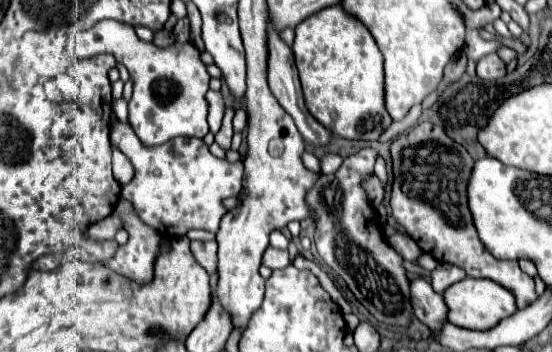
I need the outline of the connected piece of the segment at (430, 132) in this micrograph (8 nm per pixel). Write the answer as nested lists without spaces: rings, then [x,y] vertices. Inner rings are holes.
[[[428,121],[416,125],[410,133],[400,135],[392,143],[390,153],[392,153],[392,161],[394,161],[394,185],[392,185],[392,197],[390,197],[392,215],[404,227],[404,231],[418,243],[418,247],[424,253],[430,253],[436,261],[452,263],[452,265],[464,269],[468,277],[488,277],[488,279],[504,285],[506,289],[512,289],[516,293],[518,309],[522,309],[522,307],[530,305],[532,301],[536,301],[534,279],[520,271],[518,261],[496,259],[480,243],[478,231],[476,231],[476,227],[472,223],[472,211],[468,207],[468,179],[470,179],[472,167],[474,167],[474,159],[470,157],[470,153],[460,143],[452,141],[444,133],[442,127],[438,127],[434,123],[428,123]]]

